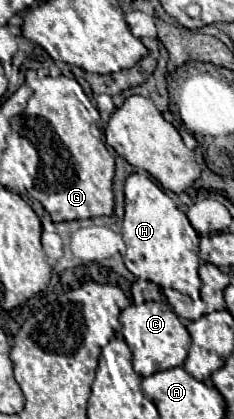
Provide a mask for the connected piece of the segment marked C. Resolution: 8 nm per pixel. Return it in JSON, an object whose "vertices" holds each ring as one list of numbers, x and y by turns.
{"vertices":[[143,302,139,306,131,304,121,312,119,322,123,326,125,342,133,354,133,368,139,376,151,376,155,372,181,366,185,362,191,336,169,304,165,302]]}

